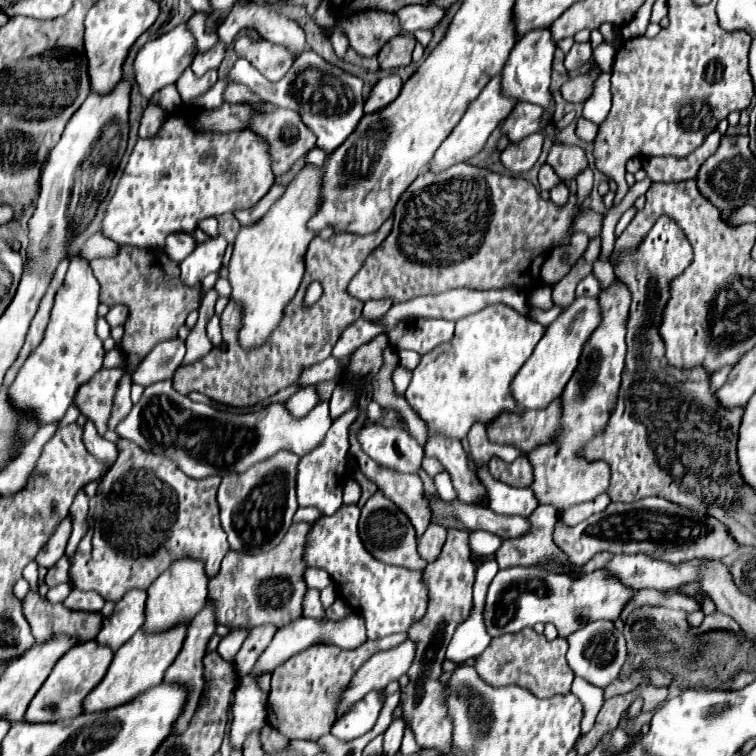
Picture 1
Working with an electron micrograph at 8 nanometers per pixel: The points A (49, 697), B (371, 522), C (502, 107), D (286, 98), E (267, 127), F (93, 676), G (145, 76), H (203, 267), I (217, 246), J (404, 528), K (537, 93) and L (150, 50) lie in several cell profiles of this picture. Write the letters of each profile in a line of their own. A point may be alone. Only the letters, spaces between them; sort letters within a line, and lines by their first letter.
A F
B J
C
D
E
G L
H I
K

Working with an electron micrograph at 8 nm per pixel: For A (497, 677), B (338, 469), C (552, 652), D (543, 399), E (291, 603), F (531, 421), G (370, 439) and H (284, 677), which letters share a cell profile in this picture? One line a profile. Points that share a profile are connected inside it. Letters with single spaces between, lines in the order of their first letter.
A C
B
D
E
F
G
H

